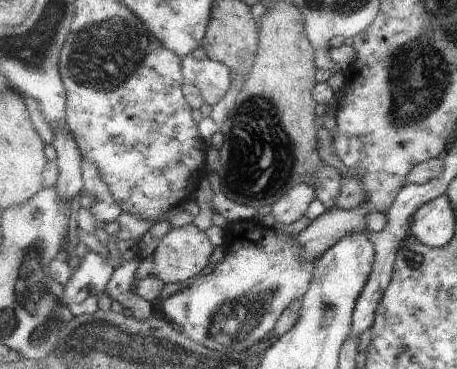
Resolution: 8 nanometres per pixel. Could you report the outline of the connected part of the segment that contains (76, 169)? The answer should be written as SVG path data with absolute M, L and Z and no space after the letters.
M55 133L54 149L57 152L60 175L56 184L60 197L71 202L77 194L84 190L82 158L75 138Z

